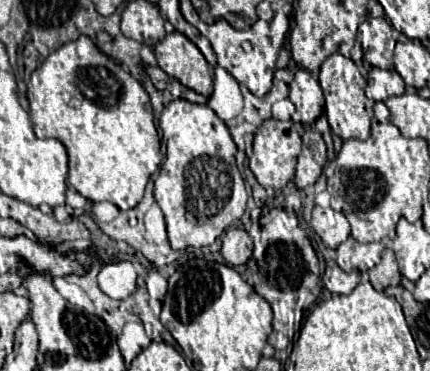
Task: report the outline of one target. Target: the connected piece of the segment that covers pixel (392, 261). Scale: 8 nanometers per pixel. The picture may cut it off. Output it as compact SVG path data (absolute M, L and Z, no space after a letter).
M384 248L382 252L382 260L368 270L370 274L370 284L374 286L374 290L382 292L384 288L388 286L398 286L400 280L402 280L402 274L398 270L398 264L396 264L396 256L392 252L392 248Z

